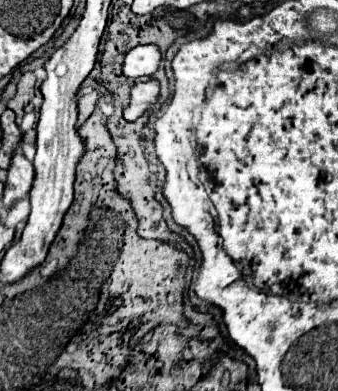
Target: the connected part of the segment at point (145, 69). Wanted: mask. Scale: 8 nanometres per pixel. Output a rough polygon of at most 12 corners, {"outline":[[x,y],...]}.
{"outline":[[156,44],[126,54],[122,72],[132,80],[152,76],[162,54]]}

